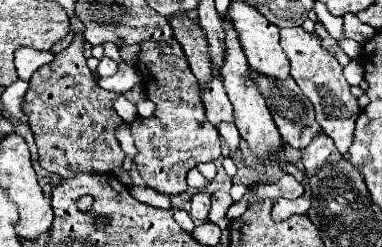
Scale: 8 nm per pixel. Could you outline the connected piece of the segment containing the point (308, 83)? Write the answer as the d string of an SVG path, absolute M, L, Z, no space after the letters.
M302 26L282 28L280 44L282 44L286 56L290 58L292 78L300 84L300 90L304 92L304 96L314 104L318 124L322 126L324 134L332 136L332 140L336 142L336 148L346 156L348 148L354 142L354 126L356 126L358 116L362 114L362 108L358 104L358 98L354 98L350 92L350 84L346 82L346 78L342 74L342 66L322 46L320 38L314 32L306 32Z

